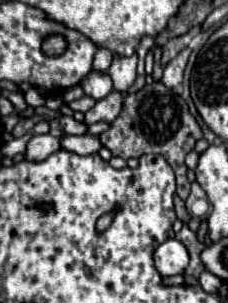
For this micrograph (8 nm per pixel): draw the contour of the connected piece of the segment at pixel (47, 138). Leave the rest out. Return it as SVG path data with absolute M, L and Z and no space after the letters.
M50 134L32 136L28 146L26 146L24 158L30 160L30 162L42 162L42 160L46 160L50 154L54 154L58 150L60 150L60 140L58 138L50 136Z

